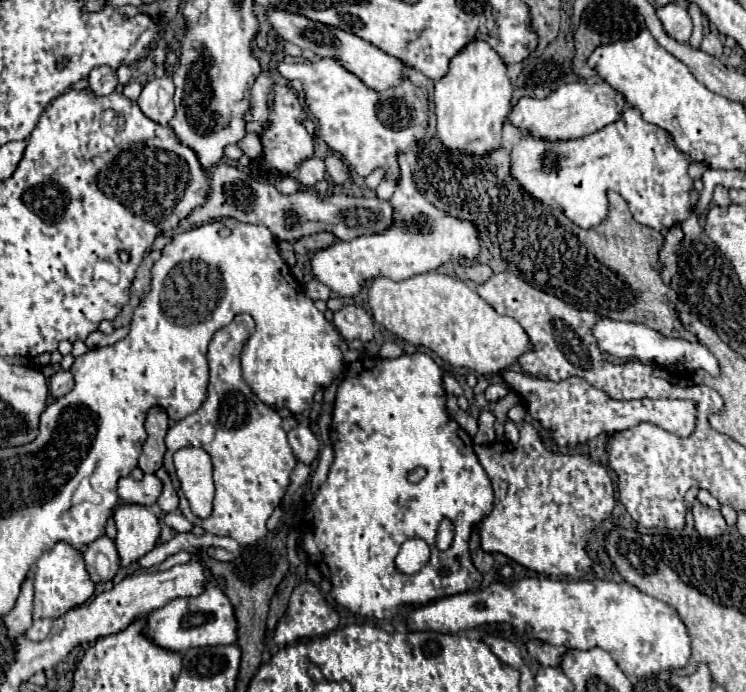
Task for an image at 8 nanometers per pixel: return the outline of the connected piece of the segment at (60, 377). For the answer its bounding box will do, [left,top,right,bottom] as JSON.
[50,370,74,398]

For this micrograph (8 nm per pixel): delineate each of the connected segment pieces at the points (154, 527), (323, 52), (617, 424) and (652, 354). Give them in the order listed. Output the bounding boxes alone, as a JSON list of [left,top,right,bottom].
[[114,504,160,566],[266,6,404,90],[502,372,696,446],[592,318,720,378]]

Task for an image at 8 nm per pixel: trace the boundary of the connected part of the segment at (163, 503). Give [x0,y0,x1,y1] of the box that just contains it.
[158,472,178,512]

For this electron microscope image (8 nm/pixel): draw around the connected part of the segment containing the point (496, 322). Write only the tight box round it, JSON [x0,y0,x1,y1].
[368,272,530,374]

